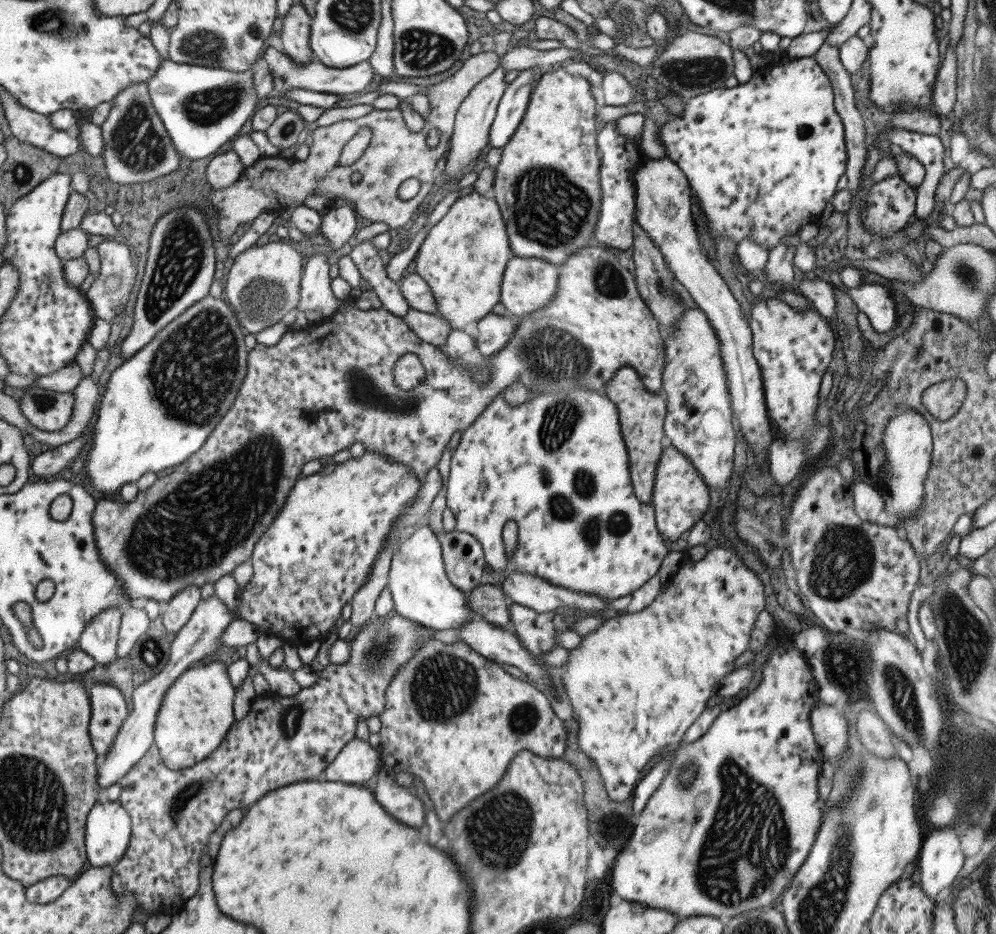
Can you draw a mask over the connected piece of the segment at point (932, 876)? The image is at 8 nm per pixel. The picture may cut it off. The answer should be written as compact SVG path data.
M954 826L936 829L923 837L917 863L920 866L920 887L928 897L938 900L950 889L966 860Z

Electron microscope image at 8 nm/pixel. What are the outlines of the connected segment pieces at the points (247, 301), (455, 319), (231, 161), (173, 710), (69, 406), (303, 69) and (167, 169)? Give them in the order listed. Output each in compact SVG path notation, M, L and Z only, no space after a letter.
M282 239L264 246L253 245L236 256L223 292L226 292L229 306L246 333L254 335L268 326L274 326L298 306L303 273L302 258L292 244Z
M473 191L468 196L458 198L448 210L448 214L430 230L414 256L411 270L418 273L422 280L428 283L430 292L434 293L437 303L436 315L448 319L450 330L464 330L470 322L476 322L476 320L478 322L486 315L493 313L496 304L499 304L502 276L511 254L506 224L497 201Z
M230 150L210 161L206 168L206 183L216 190L226 189L237 182L244 171L238 153Z
M197 664L186 670L166 692L154 724L154 744L172 770L190 768L208 757L224 740L234 720L236 690L226 664Z
M38 385L25 388L20 398L22 414L44 431L52 432L64 428L74 414L74 393L52 391Z
M268 47L263 52L263 57L272 75L274 75L275 94L282 96L286 89L292 87L304 88L314 92L325 92L332 94L358 94L358 92L366 92L372 84L374 78L374 69L369 61L364 61L348 68L328 68L324 66L320 60L313 59L308 64L294 64L292 58L282 51L278 51L273 47Z
M138 81L124 87L111 103L110 114L100 126L104 141L102 160L110 180L122 185L136 185L134 182L148 182L176 170L181 155L176 152L152 105L148 83Z

